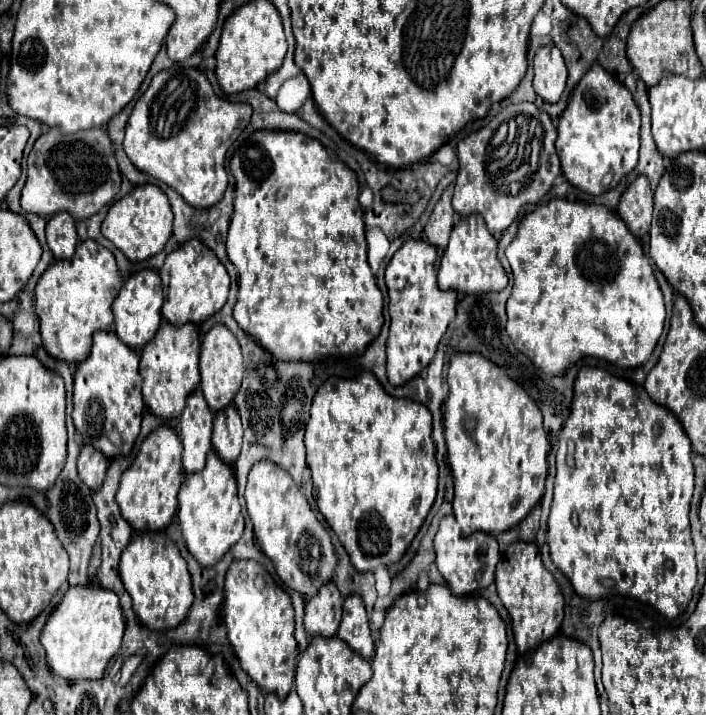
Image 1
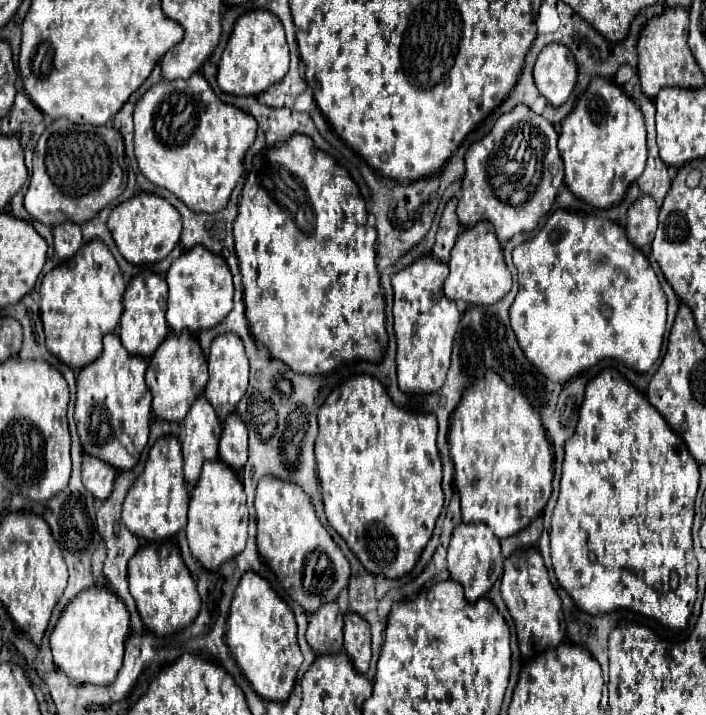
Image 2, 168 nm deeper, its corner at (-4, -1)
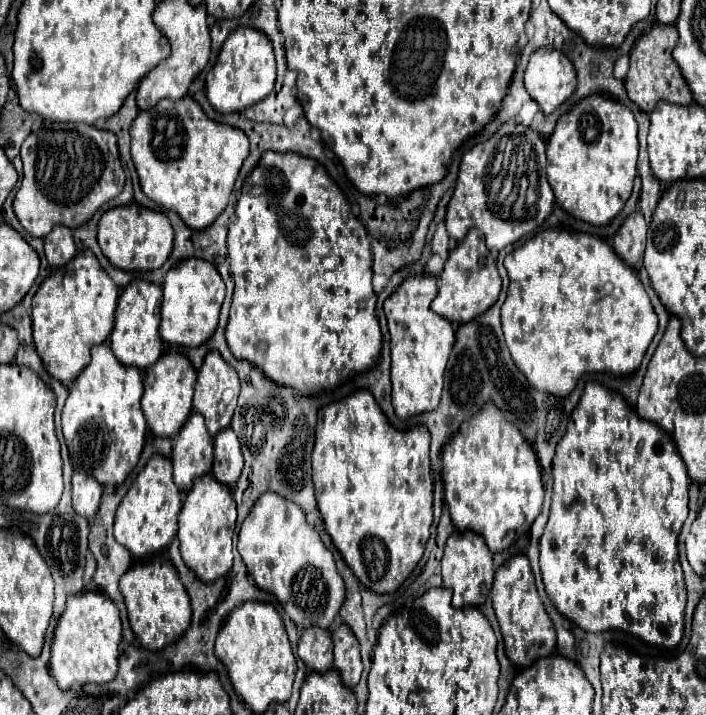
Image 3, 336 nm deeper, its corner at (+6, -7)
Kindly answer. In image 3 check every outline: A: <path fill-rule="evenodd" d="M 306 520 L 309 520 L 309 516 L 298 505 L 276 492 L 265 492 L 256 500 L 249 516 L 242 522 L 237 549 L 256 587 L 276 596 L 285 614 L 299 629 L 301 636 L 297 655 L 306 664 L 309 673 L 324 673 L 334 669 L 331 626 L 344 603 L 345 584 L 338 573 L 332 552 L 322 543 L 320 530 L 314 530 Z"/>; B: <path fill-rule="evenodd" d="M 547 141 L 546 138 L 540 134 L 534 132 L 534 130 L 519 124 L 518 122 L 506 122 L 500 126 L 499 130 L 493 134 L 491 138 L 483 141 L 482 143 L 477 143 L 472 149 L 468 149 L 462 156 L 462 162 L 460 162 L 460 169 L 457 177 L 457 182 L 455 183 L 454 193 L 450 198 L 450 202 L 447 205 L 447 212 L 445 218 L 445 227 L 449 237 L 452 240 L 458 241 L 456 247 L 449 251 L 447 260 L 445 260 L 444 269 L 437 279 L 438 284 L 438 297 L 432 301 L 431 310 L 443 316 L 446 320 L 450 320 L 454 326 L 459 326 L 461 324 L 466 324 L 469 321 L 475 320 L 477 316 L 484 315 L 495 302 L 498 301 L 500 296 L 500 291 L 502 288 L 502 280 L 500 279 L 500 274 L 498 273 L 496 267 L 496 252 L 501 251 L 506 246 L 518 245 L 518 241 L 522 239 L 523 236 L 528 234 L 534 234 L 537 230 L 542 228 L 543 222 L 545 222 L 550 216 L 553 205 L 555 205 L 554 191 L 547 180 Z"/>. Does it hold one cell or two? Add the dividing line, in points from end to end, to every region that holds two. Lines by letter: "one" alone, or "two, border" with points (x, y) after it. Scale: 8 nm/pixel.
A: two, border (330, 630), (311, 625), (300, 632)
B: two, border (460, 242), (465, 234), (472, 227), (475, 227), (483, 236), (484, 244), (495, 252)

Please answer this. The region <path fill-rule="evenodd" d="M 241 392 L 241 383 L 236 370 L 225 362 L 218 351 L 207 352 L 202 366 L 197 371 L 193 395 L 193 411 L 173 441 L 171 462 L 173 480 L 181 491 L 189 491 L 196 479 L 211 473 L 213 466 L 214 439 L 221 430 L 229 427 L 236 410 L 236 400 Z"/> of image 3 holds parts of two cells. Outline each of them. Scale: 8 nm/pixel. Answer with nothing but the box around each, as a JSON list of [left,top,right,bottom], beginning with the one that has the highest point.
[[193,351,241,436],[173,411,214,491]]

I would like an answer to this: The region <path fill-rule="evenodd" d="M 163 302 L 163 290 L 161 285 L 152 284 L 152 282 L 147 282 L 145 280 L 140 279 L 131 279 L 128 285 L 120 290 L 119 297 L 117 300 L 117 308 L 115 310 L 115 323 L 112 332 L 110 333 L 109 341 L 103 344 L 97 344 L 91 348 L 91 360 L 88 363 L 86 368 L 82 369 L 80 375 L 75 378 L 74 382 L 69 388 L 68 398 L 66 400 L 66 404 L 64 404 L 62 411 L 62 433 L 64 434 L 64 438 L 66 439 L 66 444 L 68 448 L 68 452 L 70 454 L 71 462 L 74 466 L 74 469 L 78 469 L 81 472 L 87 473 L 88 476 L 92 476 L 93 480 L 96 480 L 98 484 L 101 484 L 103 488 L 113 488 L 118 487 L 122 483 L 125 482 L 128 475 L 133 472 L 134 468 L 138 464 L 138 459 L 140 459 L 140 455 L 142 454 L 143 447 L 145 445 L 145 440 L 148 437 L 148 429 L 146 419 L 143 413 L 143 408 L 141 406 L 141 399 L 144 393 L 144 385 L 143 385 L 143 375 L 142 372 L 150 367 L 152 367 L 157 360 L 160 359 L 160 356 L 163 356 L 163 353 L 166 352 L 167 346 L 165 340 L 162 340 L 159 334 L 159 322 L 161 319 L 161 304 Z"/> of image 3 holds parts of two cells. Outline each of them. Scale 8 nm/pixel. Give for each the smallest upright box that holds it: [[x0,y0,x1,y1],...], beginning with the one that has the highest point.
[[109,279,167,372],[62,342,149,488]]

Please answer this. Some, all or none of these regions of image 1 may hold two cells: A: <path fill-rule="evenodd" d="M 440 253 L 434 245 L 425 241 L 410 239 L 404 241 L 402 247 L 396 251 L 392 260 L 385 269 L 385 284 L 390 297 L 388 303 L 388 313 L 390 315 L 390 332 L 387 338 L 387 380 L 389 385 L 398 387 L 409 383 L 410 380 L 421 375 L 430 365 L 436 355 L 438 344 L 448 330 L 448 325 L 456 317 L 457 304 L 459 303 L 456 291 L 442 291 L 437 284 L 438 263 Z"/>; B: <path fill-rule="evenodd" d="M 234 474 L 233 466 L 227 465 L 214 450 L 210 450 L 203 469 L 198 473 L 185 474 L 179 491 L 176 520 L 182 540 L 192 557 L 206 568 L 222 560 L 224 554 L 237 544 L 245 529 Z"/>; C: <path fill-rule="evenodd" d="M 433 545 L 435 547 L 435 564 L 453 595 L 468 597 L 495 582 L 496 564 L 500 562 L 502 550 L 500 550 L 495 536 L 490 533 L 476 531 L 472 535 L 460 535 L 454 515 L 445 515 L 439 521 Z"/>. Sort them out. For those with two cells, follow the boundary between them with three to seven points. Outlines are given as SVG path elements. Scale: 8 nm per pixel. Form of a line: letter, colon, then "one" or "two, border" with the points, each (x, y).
A: one
B: one
C: one

